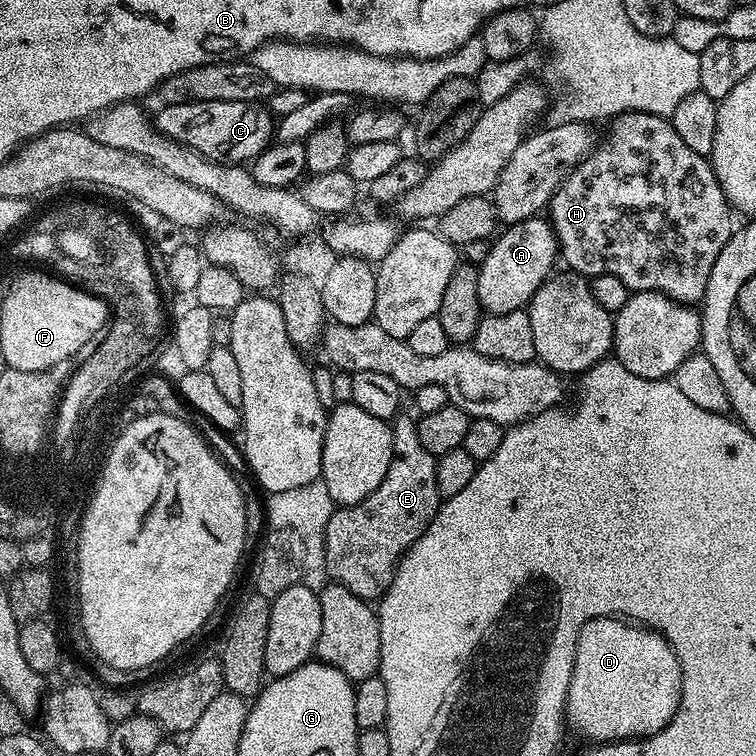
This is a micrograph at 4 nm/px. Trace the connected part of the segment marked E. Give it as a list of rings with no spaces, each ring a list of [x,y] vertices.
[[[397,415],[391,421],[392,461],[390,470],[386,470],[386,478],[378,486],[378,490],[374,490],[374,494],[370,494],[362,502],[337,507],[324,531],[322,564],[328,567],[328,572],[332,575],[329,577],[335,583],[346,586],[350,594],[358,594],[358,598],[369,602],[379,601],[384,595],[390,586],[392,575],[396,573],[396,565],[404,557],[404,553],[412,547],[412,543],[428,529],[442,503],[436,477],[438,457],[430,454],[426,446],[422,446],[422,438],[418,438],[416,429],[417,421],[404,415]]]

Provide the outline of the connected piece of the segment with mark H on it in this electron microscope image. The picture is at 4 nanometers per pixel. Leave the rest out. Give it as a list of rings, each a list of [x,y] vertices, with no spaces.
[[[623,112],[612,117],[607,127],[608,137],[569,173],[546,207],[563,263],[565,260],[571,271],[589,278],[614,274],[626,282],[629,293],[660,292],[680,304],[699,305],[710,282],[710,270],[734,231],[734,212],[722,194],[711,159],[694,154],[678,138],[671,119],[662,116]]]

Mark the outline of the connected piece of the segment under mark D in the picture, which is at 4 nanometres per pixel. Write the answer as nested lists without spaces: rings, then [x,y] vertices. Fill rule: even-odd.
[[[603,616],[586,622],[586,626],[582,626],[578,634],[574,666],[575,675],[579,679],[581,676],[588,687],[588,697],[580,700],[580,680],[573,678],[568,691],[566,720],[571,731],[573,728],[578,735],[585,736],[588,742],[615,742],[652,736],[670,723],[680,705],[682,694],[680,659],[668,645],[668,639],[647,626],[637,626],[614,616]]]

